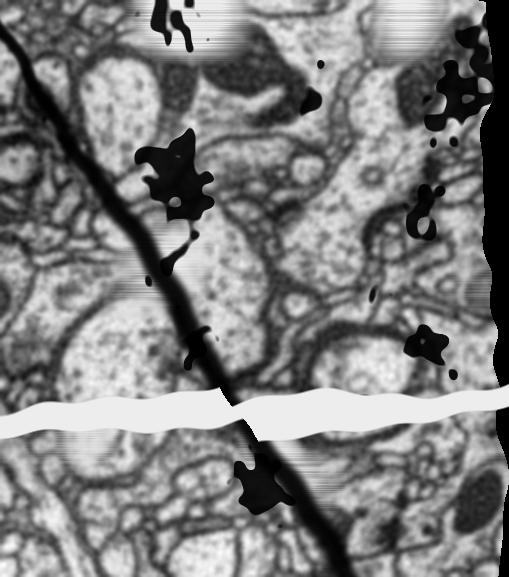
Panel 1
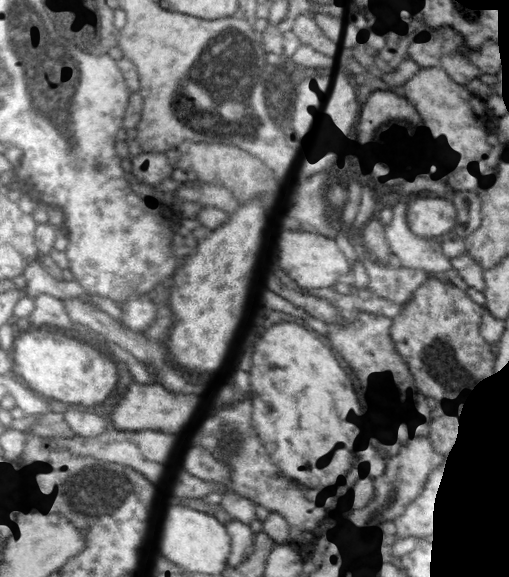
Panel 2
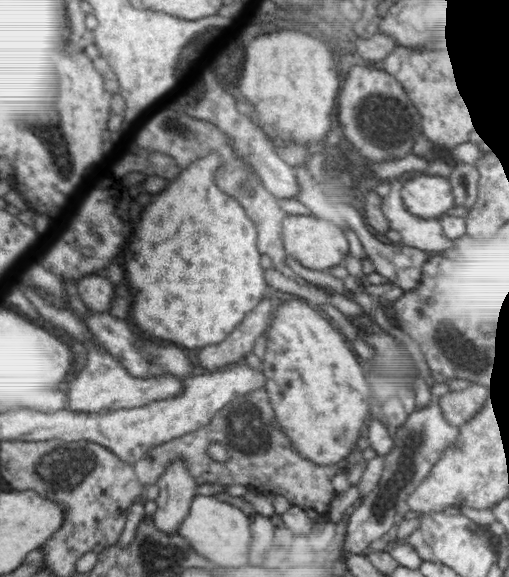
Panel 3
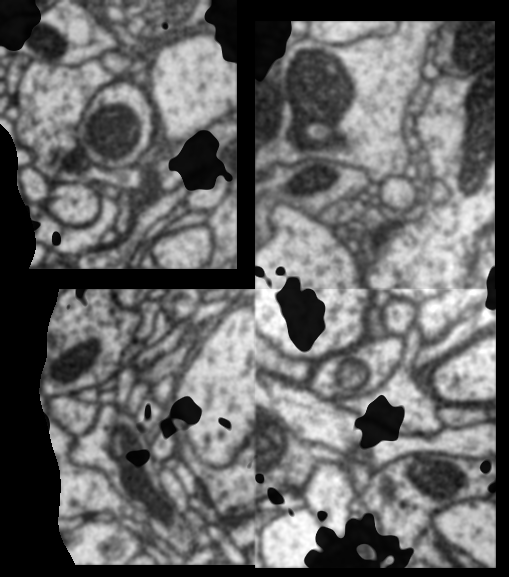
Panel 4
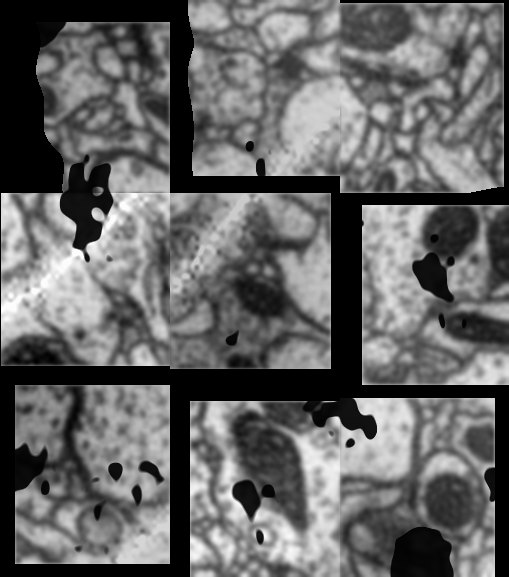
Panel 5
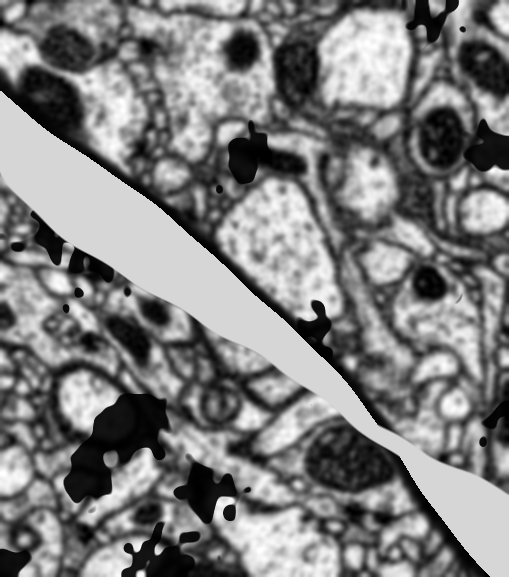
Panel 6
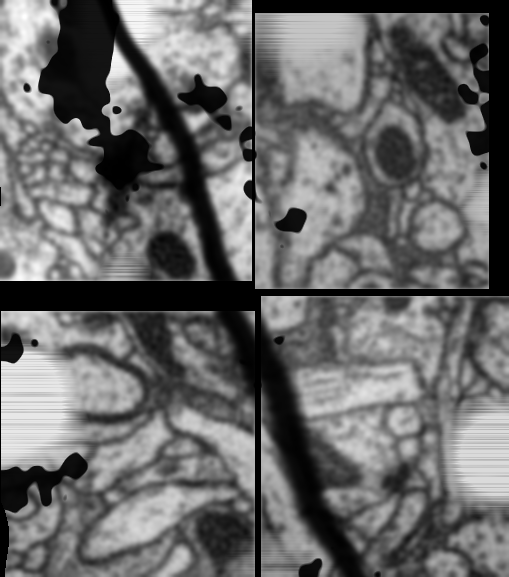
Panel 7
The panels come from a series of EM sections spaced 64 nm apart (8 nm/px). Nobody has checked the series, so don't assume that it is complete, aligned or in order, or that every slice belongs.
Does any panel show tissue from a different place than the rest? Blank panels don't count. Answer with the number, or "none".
none

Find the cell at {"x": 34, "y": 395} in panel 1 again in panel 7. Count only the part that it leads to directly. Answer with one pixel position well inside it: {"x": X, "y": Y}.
{"x": 398, "y": 321}

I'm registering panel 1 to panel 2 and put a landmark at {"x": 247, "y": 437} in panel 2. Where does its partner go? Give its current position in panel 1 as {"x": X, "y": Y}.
{"x": 173, "y": 441}

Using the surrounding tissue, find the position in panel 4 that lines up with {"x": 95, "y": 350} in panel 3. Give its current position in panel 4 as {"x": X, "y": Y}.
{"x": 405, "y": 367}

